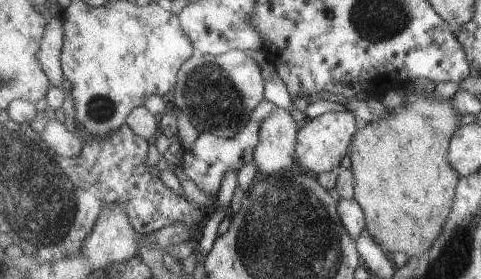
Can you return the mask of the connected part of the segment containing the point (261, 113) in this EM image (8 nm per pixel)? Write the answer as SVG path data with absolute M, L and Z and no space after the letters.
M264 100L256 110L253 111L251 121L249 121L249 123L241 129L241 133L237 133L233 139L221 138L208 132L201 133L195 145L193 145L189 151L185 150L182 163L185 172L203 191L207 191L209 195L217 195L227 171L236 169L237 172L239 172L247 163L254 162L254 152L260 143L261 125L263 121L273 113L275 107L273 103Z

